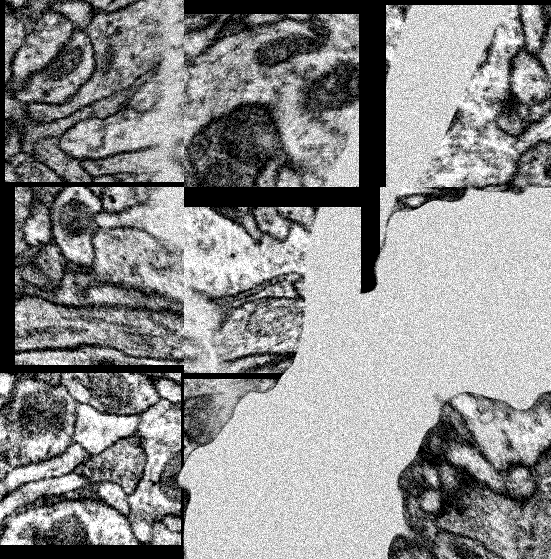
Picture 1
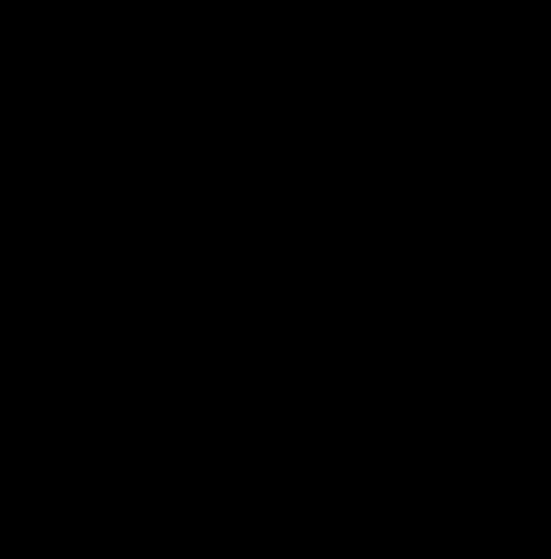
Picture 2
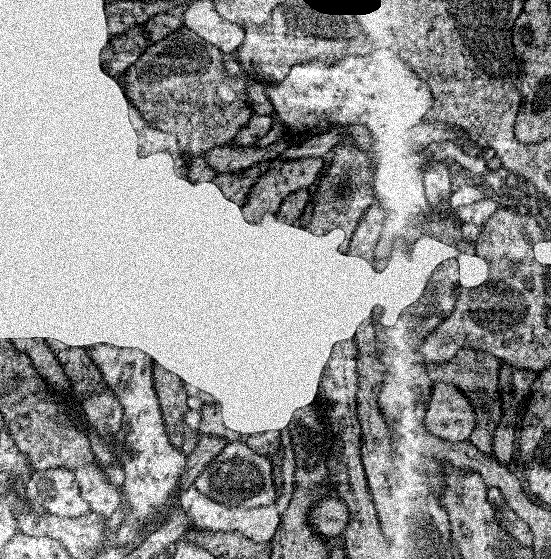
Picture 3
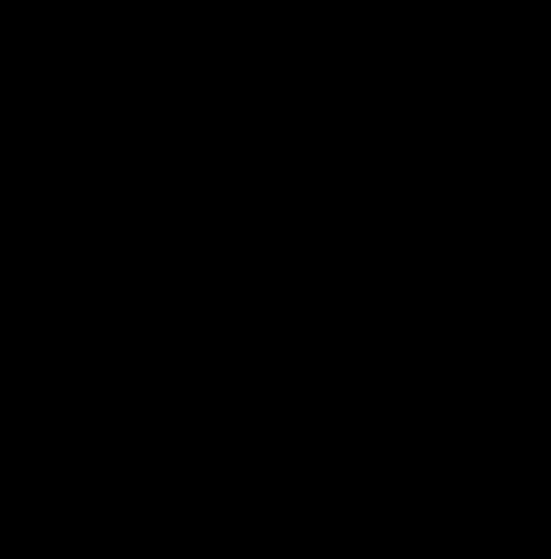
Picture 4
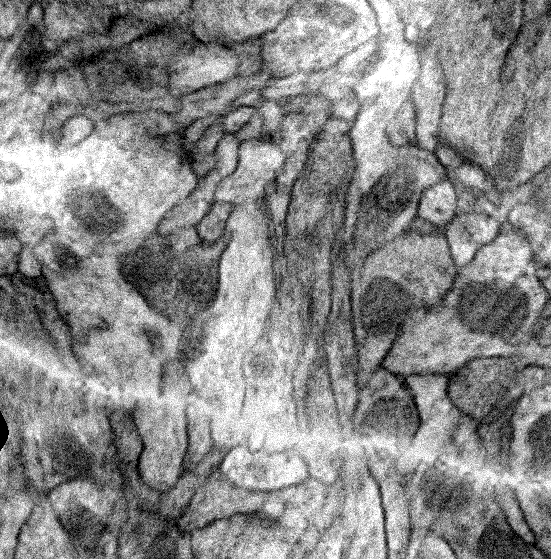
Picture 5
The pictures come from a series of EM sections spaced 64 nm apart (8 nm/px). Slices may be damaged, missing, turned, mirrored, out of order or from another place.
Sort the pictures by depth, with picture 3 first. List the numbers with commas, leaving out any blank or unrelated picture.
3, 1, 5

